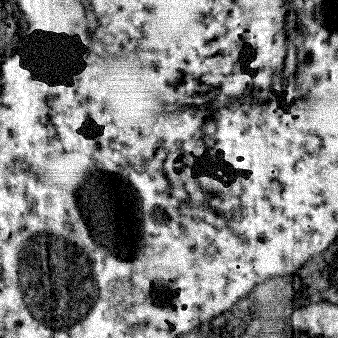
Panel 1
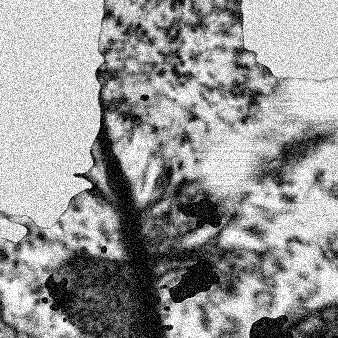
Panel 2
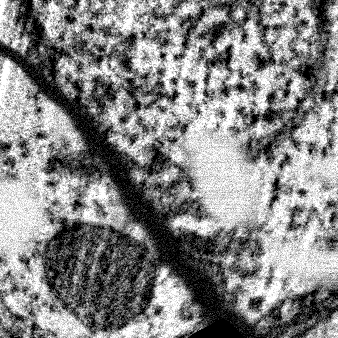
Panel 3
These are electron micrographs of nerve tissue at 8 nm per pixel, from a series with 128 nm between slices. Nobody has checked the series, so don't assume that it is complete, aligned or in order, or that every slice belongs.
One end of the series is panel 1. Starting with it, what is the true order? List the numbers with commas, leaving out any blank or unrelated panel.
1, 3, 2

